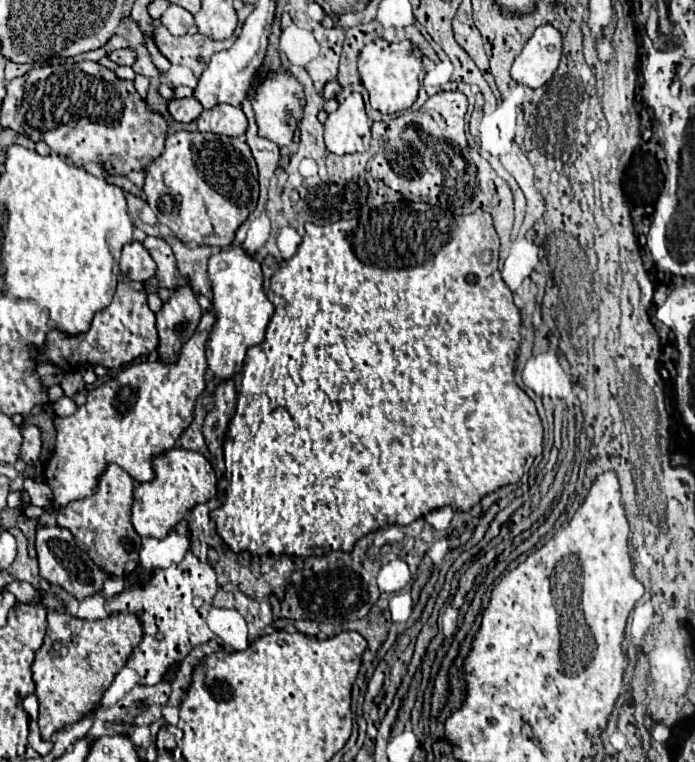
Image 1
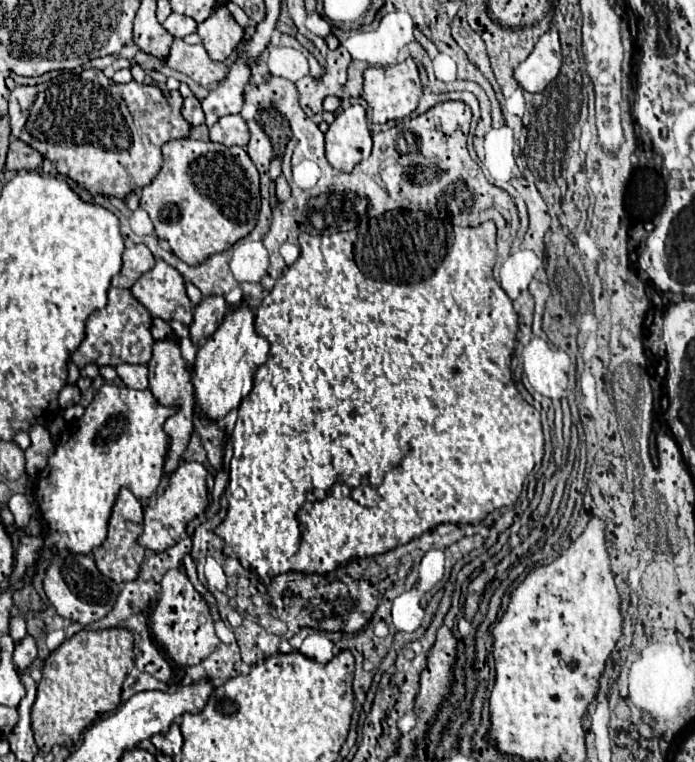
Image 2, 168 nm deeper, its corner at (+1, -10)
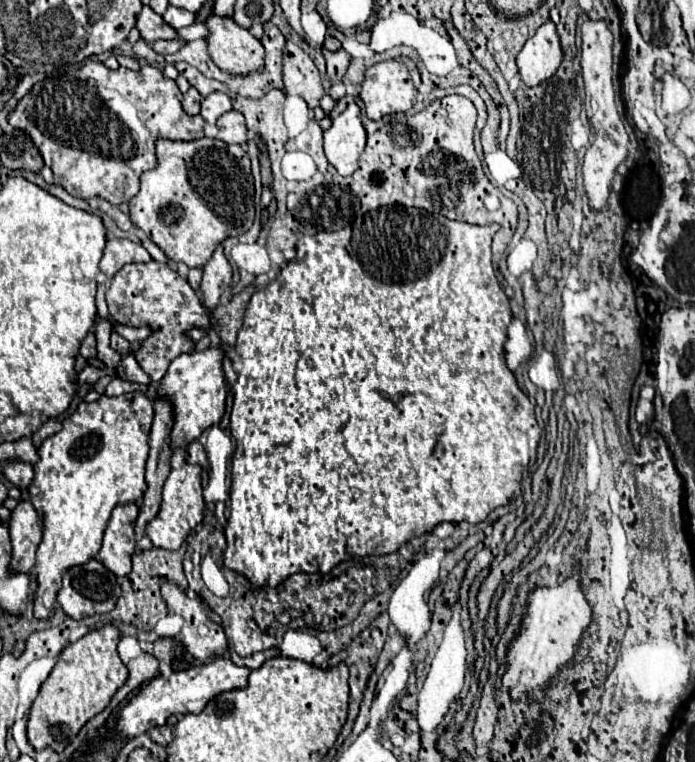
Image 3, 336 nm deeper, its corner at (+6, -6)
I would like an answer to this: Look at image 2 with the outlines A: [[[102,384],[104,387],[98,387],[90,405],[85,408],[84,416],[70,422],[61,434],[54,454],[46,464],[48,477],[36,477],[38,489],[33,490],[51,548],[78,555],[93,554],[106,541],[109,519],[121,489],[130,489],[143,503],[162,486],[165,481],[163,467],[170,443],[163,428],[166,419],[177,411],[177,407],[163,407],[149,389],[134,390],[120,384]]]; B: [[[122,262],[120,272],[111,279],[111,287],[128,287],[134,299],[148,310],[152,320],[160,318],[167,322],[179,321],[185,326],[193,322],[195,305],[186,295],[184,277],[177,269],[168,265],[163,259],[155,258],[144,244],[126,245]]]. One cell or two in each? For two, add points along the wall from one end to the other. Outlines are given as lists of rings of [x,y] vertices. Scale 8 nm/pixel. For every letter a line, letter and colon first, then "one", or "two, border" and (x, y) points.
A: one
B: two, border (156, 258), (154, 265), (128, 287)

